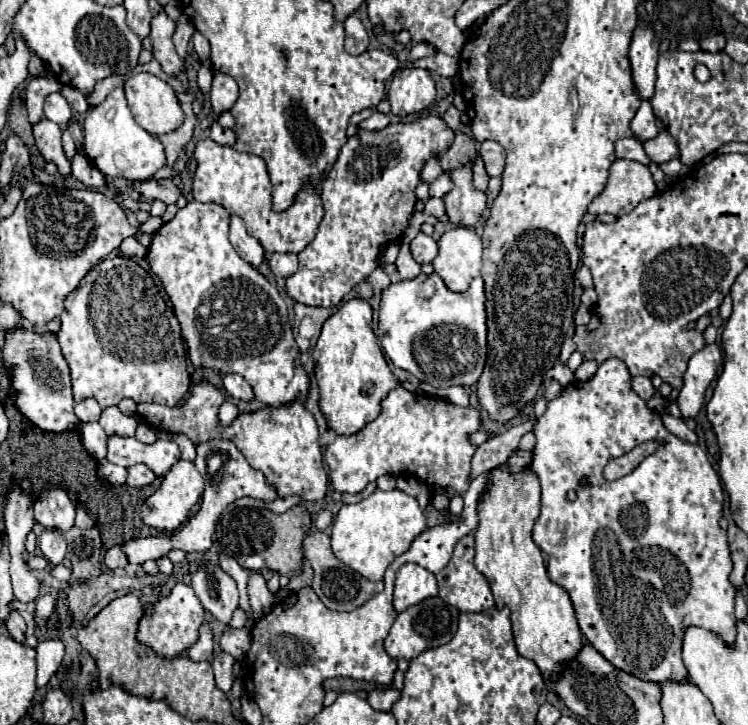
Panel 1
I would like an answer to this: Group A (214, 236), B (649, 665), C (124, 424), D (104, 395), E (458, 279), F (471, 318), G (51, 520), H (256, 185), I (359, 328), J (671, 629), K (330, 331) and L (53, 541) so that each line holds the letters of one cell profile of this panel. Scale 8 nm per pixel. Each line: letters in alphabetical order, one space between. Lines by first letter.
A
B J
C
D
E
F
G
H
I K
L

